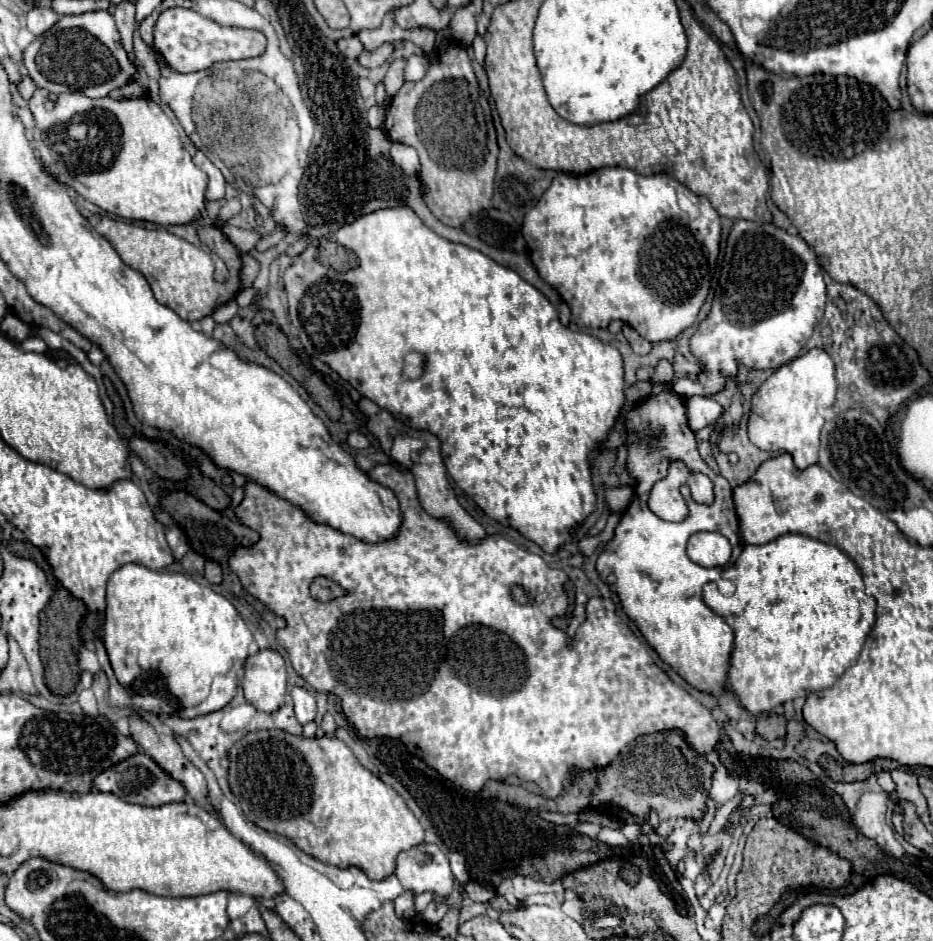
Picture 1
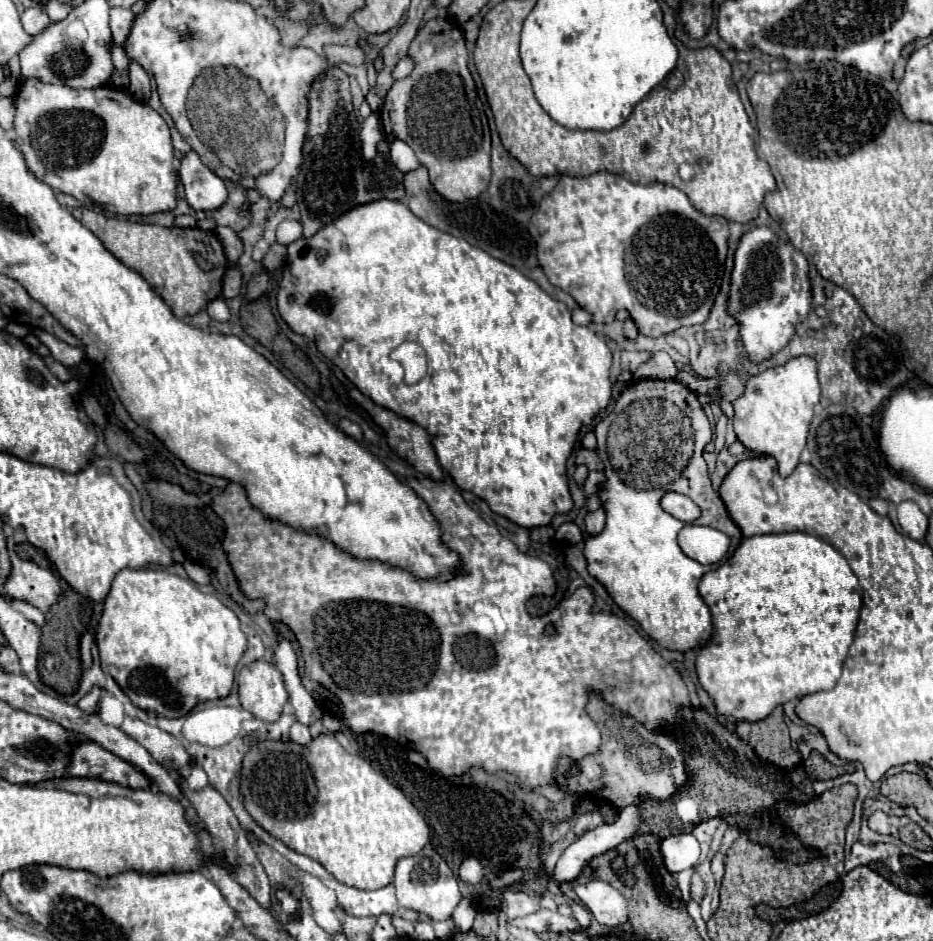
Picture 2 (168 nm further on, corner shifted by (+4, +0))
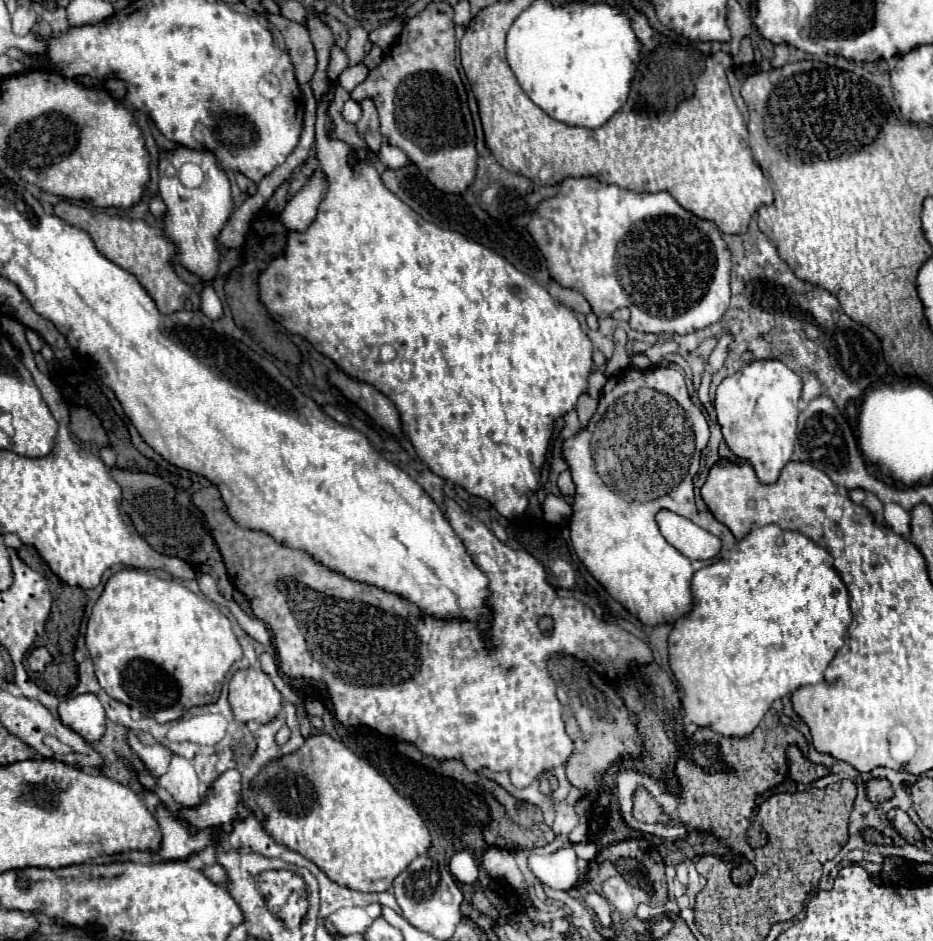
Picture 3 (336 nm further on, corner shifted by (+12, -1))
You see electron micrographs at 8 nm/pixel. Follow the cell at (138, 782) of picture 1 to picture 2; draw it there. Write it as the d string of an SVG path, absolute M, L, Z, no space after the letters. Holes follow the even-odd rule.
M80 741L80 747L72 751L68 775L114 781L118 785L132 789L146 789L150 785L148 777L142 775L136 767L132 767L124 759L112 755L110 751L92 741Z

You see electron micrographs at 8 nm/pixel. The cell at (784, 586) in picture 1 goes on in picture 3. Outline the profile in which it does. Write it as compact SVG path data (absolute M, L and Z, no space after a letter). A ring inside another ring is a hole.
M764 526L764 528L752 530L746 538L738 540L736 546L724 558L700 568L694 574L694 578L692 578L692 612L688 616L676 620L676 624L672 626L670 640L668 640L670 642L670 668L676 676L676 680L684 688L684 698L682 698L684 716L694 724L708 726L724 736L750 734L760 724L760 720L764 718L764 714L768 712L768 708L772 706L774 700L778 700L786 694L792 694L798 688L824 682L824 670L828 668L828 664L832 662L836 652L842 648L844 634L846 634L850 622L852 622L852 614L850 614L848 590L846 590L846 584L842 582L838 570L834 568L834 558L830 556L828 550L820 548L818 544L814 544L810 538L806 538L800 532L784 532L784 530L778 530L778 526Z

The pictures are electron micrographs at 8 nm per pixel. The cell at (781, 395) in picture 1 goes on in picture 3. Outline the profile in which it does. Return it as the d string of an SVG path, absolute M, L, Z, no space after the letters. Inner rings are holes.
M756 360L752 364L746 364L736 374L724 378L716 390L714 406L716 406L718 424L722 426L722 434L724 434L728 448L738 458L750 460L750 464L756 470L756 476L764 484L776 482L782 468L790 462L790 456L792 456L794 444L796 444L796 420L800 414L800 410L798 410L800 394L802 394L802 378L780 360Z

